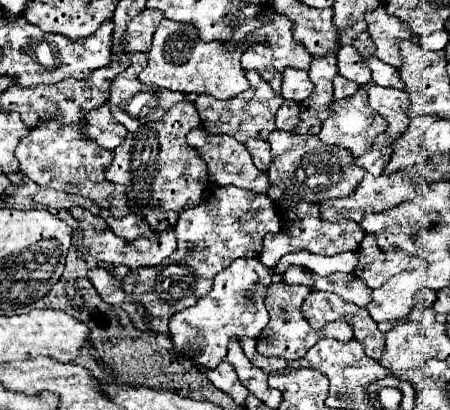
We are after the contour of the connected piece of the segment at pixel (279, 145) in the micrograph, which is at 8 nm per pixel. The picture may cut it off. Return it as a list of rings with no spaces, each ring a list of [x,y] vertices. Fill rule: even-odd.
[[[274,130],[268,138],[268,144],[272,148],[272,162],[270,166],[276,166],[276,172],[268,172],[272,178],[272,190],[268,196],[272,200],[292,198],[294,202],[322,202],[330,198],[346,198],[356,190],[360,184],[364,170],[354,164],[352,152],[344,150],[342,146],[328,146],[320,142],[318,136],[306,136],[306,134],[292,134]]]

